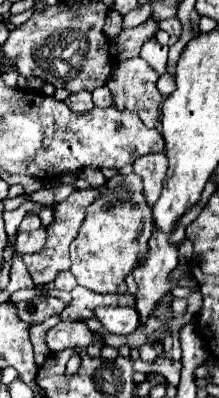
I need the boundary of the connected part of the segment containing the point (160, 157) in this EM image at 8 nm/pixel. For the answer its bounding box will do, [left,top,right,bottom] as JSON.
[134,154,168,206]

